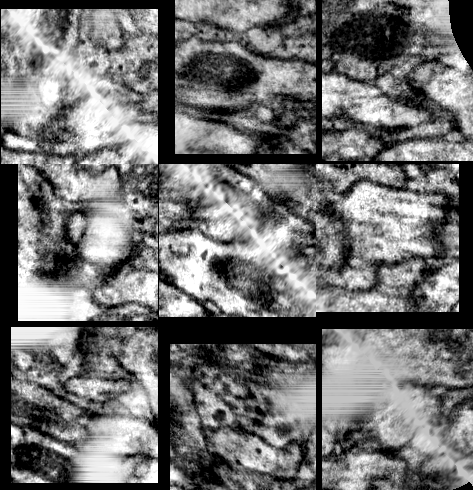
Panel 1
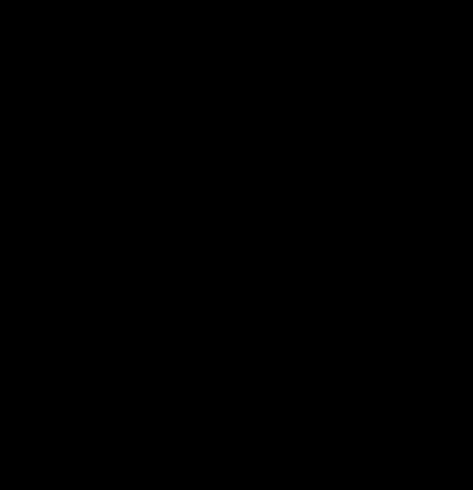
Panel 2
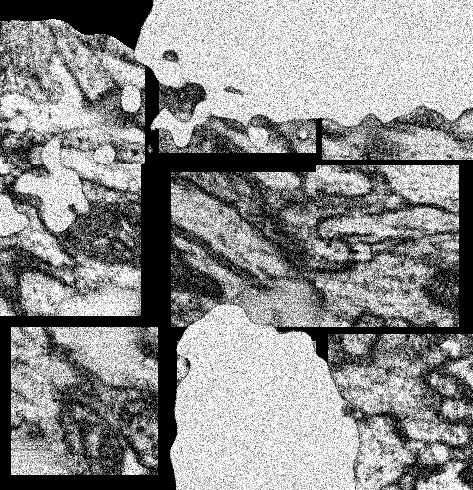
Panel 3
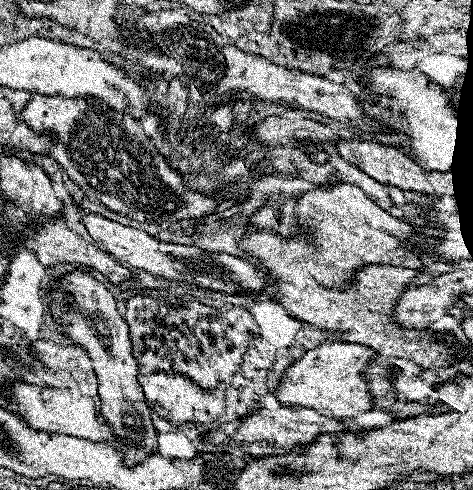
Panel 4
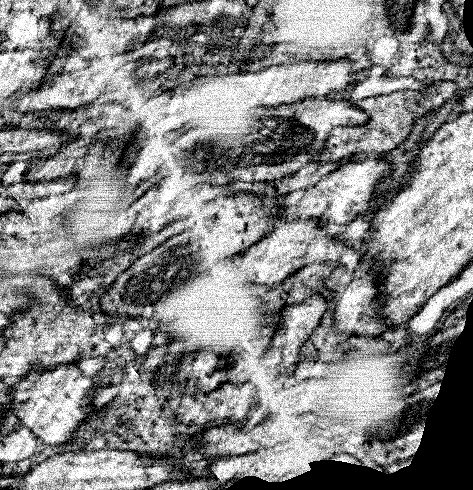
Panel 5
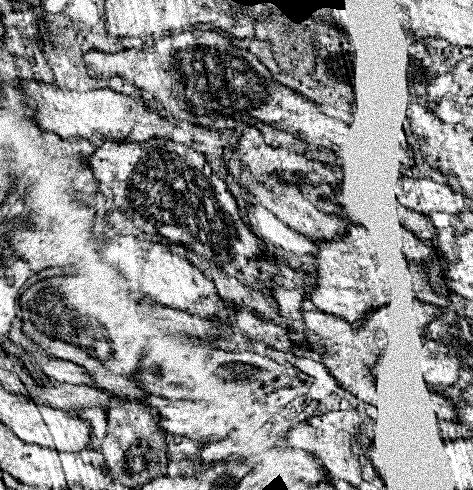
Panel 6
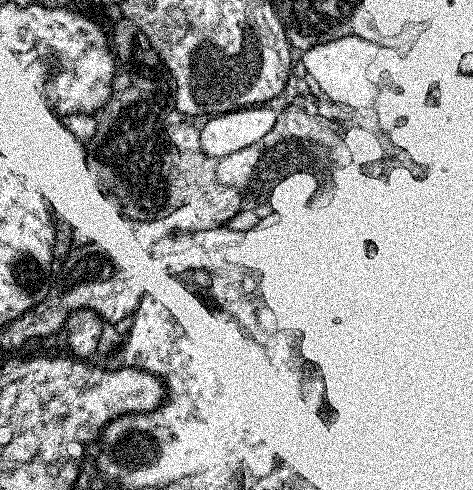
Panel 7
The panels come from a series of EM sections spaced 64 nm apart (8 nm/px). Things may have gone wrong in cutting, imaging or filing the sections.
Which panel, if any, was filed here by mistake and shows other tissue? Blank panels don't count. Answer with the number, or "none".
7

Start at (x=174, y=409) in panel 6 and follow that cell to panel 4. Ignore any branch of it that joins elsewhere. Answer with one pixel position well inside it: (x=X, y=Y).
(x=175, y=400)

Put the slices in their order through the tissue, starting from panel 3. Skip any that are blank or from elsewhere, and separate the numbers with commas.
3, 5, 1, 4, 6

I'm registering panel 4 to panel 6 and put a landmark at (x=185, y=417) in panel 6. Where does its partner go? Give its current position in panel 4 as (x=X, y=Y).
(x=165, y=394)

